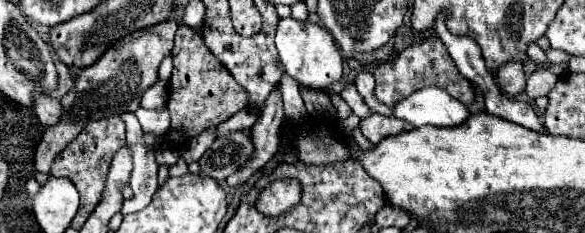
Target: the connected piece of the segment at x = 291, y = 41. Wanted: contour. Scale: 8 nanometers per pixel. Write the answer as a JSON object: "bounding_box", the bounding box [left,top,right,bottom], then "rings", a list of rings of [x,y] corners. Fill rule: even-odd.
{"bounding_box":[275,17,343,91],"rings":[[[291,17],[281,19],[277,25],[277,35],[275,35],[275,45],[279,51],[279,59],[285,67],[285,73],[291,75],[295,81],[299,81],[305,87],[327,91],[333,83],[341,79],[341,69],[343,69],[343,59],[339,55],[339,49],[335,41],[331,39],[331,33],[325,31],[323,27],[315,23],[299,23]]]}

